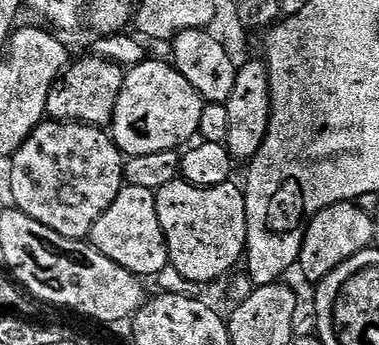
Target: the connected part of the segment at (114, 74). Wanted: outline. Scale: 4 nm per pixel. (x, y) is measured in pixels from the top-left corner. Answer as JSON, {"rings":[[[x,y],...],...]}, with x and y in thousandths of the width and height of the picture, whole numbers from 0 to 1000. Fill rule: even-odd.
{"rings":[[[235,159],[187,174],[142,249],[127,264],[121,339],[148,351],[201,351],[211,362],[280,368],[298,354],[306,287],[317,287],[325,191],[272,165]]]}

